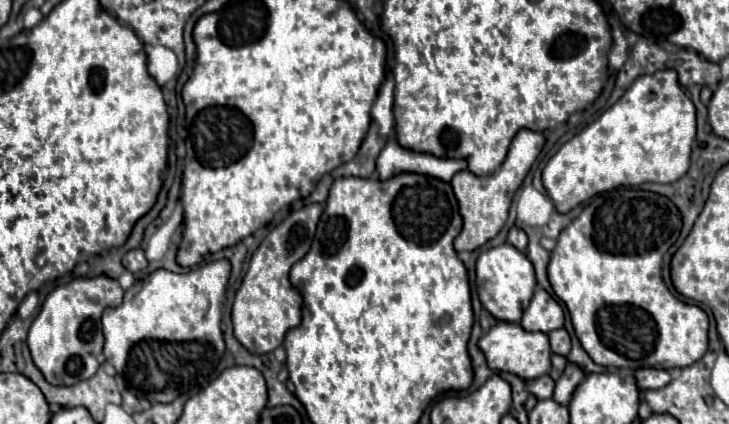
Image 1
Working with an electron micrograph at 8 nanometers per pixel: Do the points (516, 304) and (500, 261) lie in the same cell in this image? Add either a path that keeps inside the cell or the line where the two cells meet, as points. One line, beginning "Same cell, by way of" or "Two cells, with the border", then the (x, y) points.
Same cell, by way of (504, 286), (513, 279)

